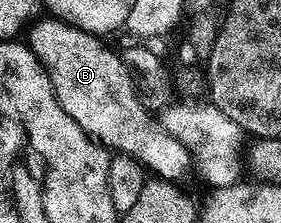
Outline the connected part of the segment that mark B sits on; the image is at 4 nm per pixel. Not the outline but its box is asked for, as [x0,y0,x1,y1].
[27,16,191,180]

